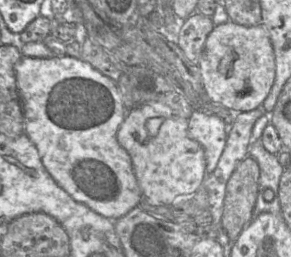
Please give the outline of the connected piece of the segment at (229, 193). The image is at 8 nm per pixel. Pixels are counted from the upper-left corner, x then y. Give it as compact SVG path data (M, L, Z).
M245 157L230 176L225 191L222 227L236 241L250 224L257 200L260 169L257 161Z

